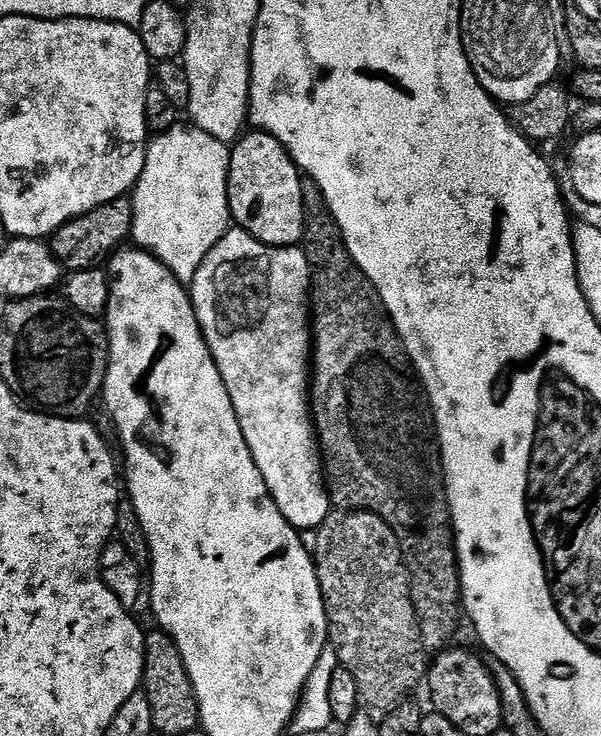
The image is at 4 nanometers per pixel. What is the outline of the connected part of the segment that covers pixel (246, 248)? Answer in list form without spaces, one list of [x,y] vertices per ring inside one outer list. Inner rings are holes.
[[[233,226],[229,228],[218,246],[204,260],[198,270],[198,274],[192,279],[190,285],[192,304],[196,308],[196,317],[200,323],[200,329],[204,332],[204,340],[208,343],[208,349],[216,360],[218,370],[224,379],[228,393],[232,398],[232,405],[238,414],[242,432],[250,446],[250,452],[264,478],[264,484],[268,487],[272,501],[278,506],[278,510],[289,520],[292,527],[297,530],[304,528],[319,529],[333,511],[332,501],[328,498],[326,487],[326,473],[324,462],[316,434],[316,426],[310,403],[310,365],[314,360],[314,317],[312,315],[312,264],[308,260],[308,253],[303,247],[271,248],[258,238],[254,238],[245,228]]]

